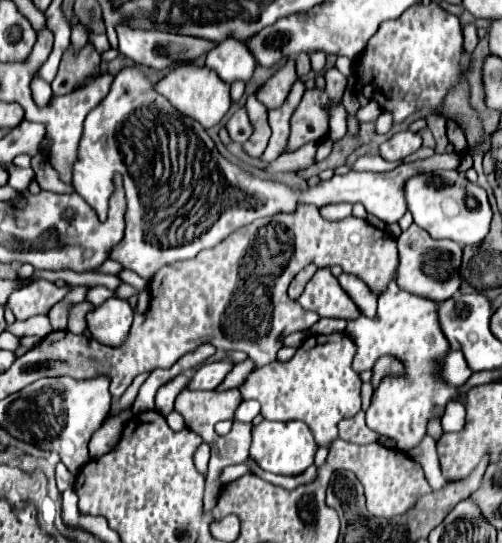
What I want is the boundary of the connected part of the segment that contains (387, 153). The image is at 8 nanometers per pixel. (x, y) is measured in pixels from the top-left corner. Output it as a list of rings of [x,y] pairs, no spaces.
[[[400,131],[380,145],[380,155],[386,161],[402,161],[406,155],[420,149],[422,137],[412,131]]]

